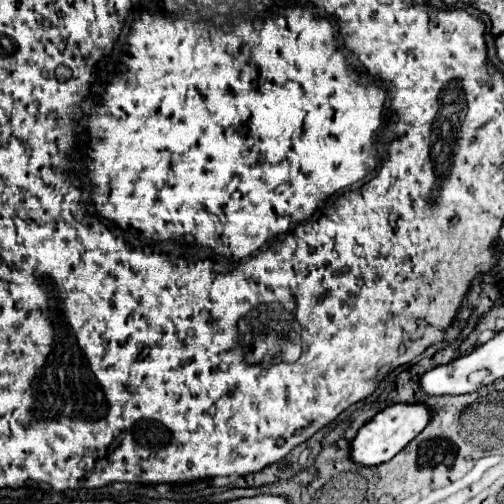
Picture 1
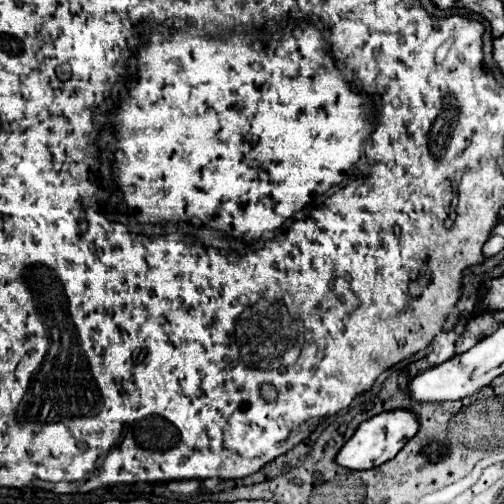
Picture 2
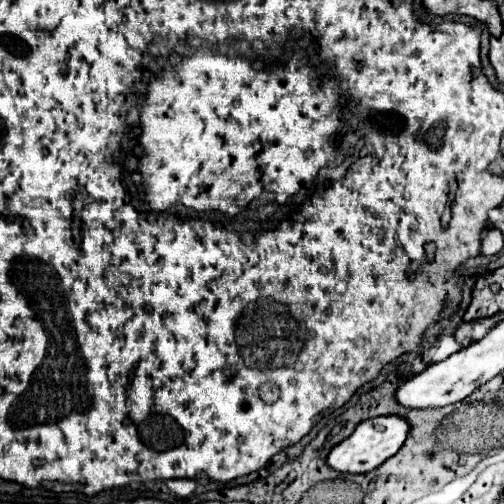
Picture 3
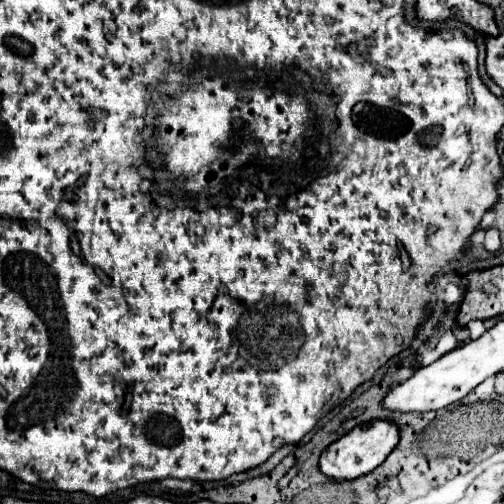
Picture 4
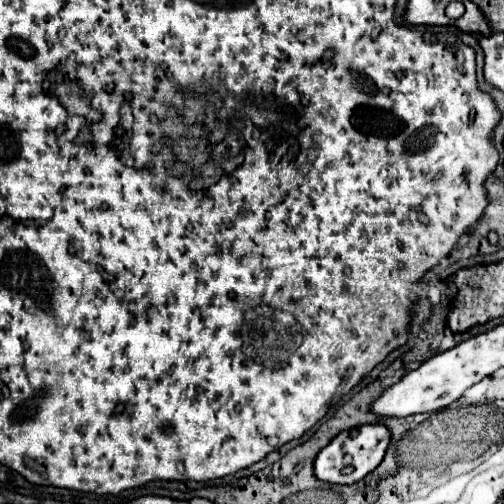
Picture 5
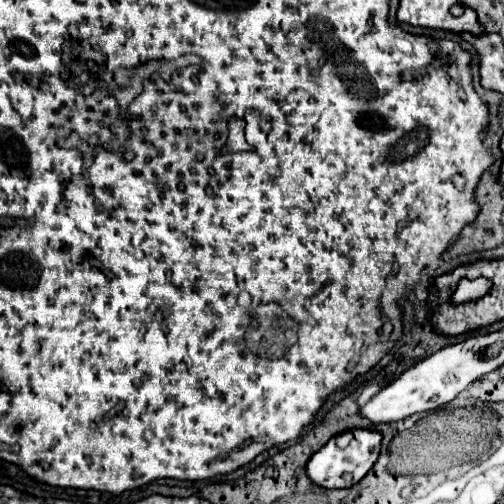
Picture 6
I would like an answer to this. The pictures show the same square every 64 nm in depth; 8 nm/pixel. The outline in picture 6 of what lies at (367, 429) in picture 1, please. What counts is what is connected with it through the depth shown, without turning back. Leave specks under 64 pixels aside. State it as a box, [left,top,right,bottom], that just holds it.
[306,430,382,490]

